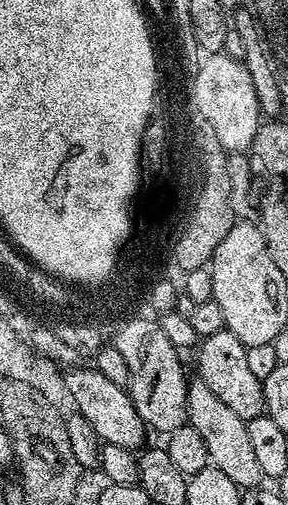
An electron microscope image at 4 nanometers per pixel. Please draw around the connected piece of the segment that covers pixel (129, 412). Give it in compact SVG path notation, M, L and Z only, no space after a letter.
M90 367L90 369L79 368L72 368L70 370L72 373L64 372L61 377L61 385L67 388L72 403L76 405L74 408L77 413L89 421L100 442L125 447L132 451L138 450L144 444L142 441L145 426L143 420L137 415L126 388L107 379L95 367Z

